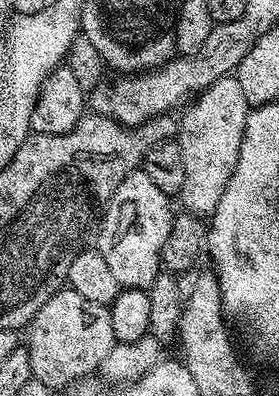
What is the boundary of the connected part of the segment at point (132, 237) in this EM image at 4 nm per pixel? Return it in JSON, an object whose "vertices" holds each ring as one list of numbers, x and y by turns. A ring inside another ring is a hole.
{"vertices":[[141,168,132,170,123,184,115,188,99,223,99,237,95,246,103,260,107,260,115,280,119,280,124,289,146,289,162,273,163,243,167,240,167,232,171,232,175,213,174,207,169,207,169,202,170,195,159,192,151,176,147,176]]}

